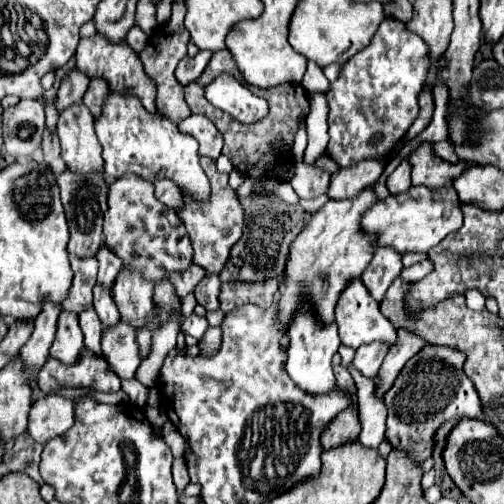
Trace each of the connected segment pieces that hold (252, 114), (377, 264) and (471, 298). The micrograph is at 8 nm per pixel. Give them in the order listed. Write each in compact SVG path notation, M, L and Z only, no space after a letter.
M219 74L211 84L205 88L205 98L219 110L231 114L235 120L247 124L261 120L269 106L263 98L255 96L249 88L245 88L237 78L231 74Z
M377 248L371 264L361 274L361 280L371 292L371 296L377 302L381 302L387 288L401 274L401 270L403 270L403 264L401 264L399 252L395 252L393 248Z
M465 292L465 298L467 298L467 306L471 310L485 310L485 296L481 292Z

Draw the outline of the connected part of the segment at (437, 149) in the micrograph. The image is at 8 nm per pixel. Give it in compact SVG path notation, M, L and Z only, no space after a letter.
M448 139L433 144L434 152L443 160L450 163L459 162L459 158L456 155L453 146Z

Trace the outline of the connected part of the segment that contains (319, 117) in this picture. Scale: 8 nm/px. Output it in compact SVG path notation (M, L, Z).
M315 92L309 96L311 102L311 110L307 116L307 150L305 150L305 160L307 164L315 162L319 156L325 154L327 150L327 142L329 142L329 134L327 134L327 114L329 114L329 104L325 94Z

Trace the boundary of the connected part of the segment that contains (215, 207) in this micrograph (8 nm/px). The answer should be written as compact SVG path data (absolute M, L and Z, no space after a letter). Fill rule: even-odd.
M201 158L203 172L209 178L211 184L211 200L207 204L199 204L199 200L191 200L187 192L181 192L183 196L183 208L177 210L177 216L181 216L189 238L193 246L193 262L201 268L205 268L211 274L219 274L229 258L231 246L241 238L243 228L243 208L235 196L235 192L227 184L227 174L221 174L211 158Z

